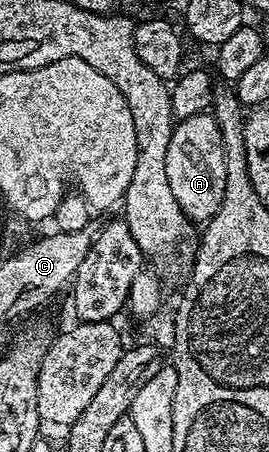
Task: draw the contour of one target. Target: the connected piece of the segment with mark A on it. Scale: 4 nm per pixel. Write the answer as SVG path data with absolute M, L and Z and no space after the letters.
M211 112L187 117L173 128L170 147L166 147L166 180L189 221L206 223L218 211L226 191L226 159L222 151L222 131Z

